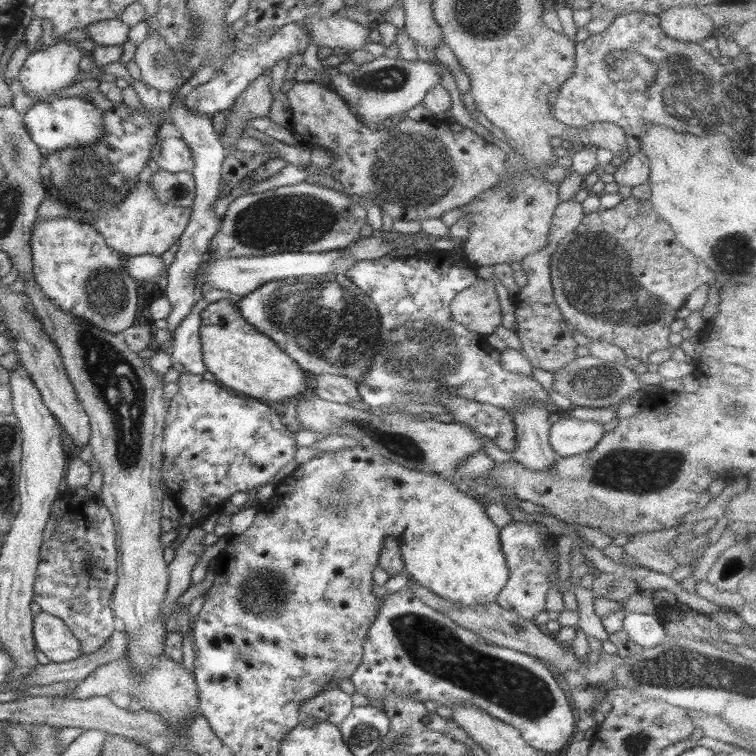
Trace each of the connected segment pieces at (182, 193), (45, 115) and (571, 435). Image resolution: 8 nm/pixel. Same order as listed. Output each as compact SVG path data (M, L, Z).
M159 169L150 176L150 187L162 204L190 207L196 199L195 179L191 173L171 174Z
M66 97L33 104L26 112L23 121L30 134L30 139L48 153L56 153L68 147L88 147L104 137L104 115L106 111L94 107L82 97Z
M563 414L560 421L551 425L549 441L550 446L557 452L558 456L571 457L592 450L606 433L604 423L594 420L578 420Z

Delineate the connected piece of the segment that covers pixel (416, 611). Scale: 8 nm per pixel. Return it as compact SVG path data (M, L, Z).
M410 575L406 586L395 594L385 596L380 612L368 630L363 645L363 660L349 677L354 683L355 692L372 700L382 700L390 693L408 695L418 702L431 700L437 705L450 708L472 703L496 720L515 727L532 749L547 753L556 752L568 745L568 740L577 731L576 720L567 696L548 670L547 664L517 650L486 643L482 637L458 626L438 610L420 601L412 592L412 583L416 582Z

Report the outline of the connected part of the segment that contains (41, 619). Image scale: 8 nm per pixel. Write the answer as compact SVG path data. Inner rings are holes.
M44 612L34 616L33 636L51 662L70 662L82 656L80 642L60 618Z

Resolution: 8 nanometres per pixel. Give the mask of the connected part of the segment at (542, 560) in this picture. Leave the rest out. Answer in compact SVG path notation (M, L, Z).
M510 521L500 528L499 539L504 551L510 576L506 587L498 595L496 603L506 610L518 614L521 618L534 621L540 612L548 610L551 572L557 570L558 562L554 562L547 549L547 540L543 528L531 525L530 522Z

